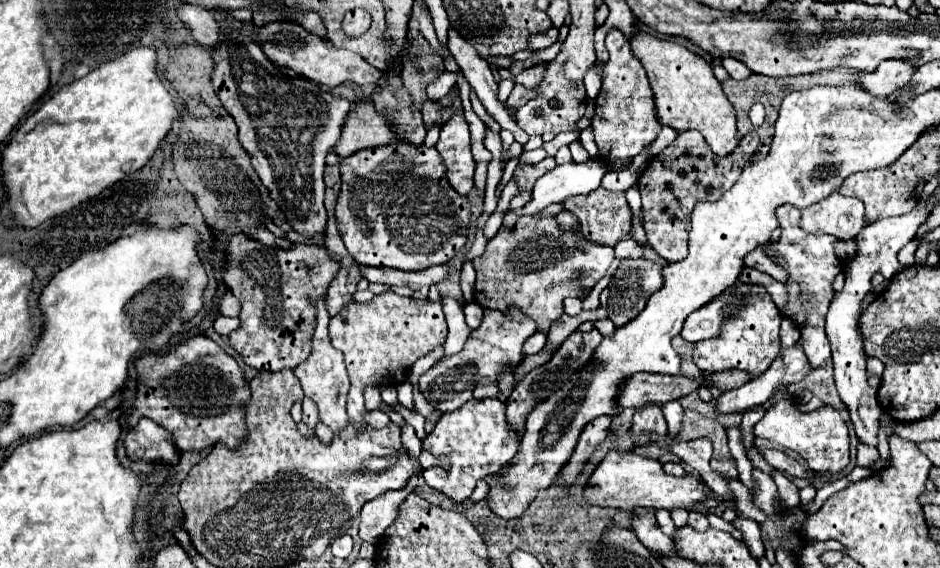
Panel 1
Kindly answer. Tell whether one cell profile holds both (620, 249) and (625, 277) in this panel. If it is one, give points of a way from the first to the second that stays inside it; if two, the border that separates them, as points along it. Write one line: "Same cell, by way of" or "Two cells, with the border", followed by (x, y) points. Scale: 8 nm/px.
Two cells, with the border (620, 260), (626, 260), (626, 258), (632, 258), (633, 260), (646, 258), (647, 260), (660, 262), (665, 267)

